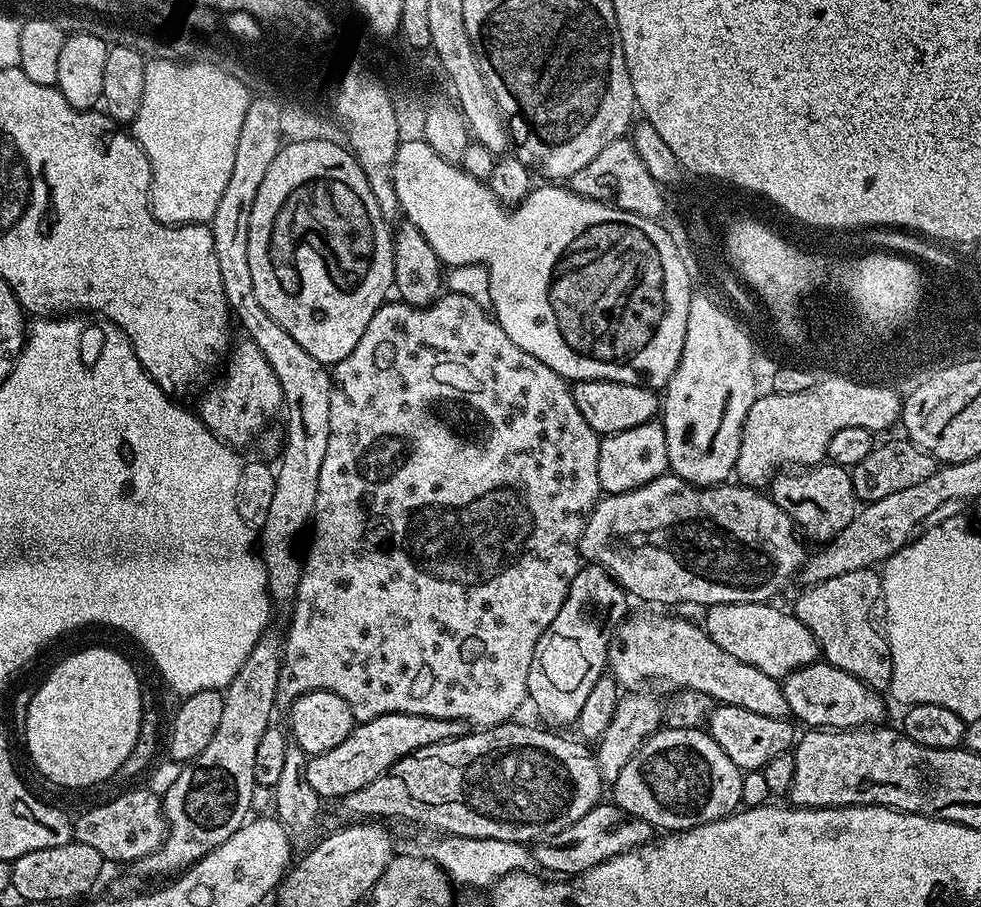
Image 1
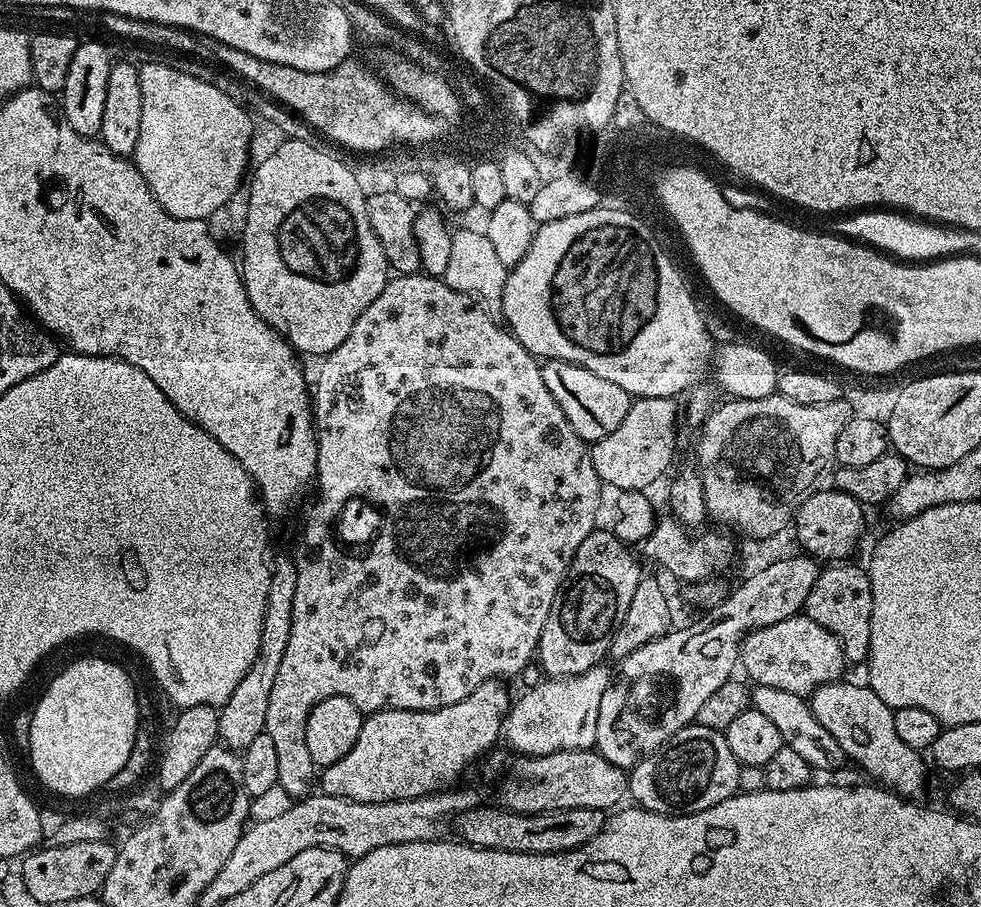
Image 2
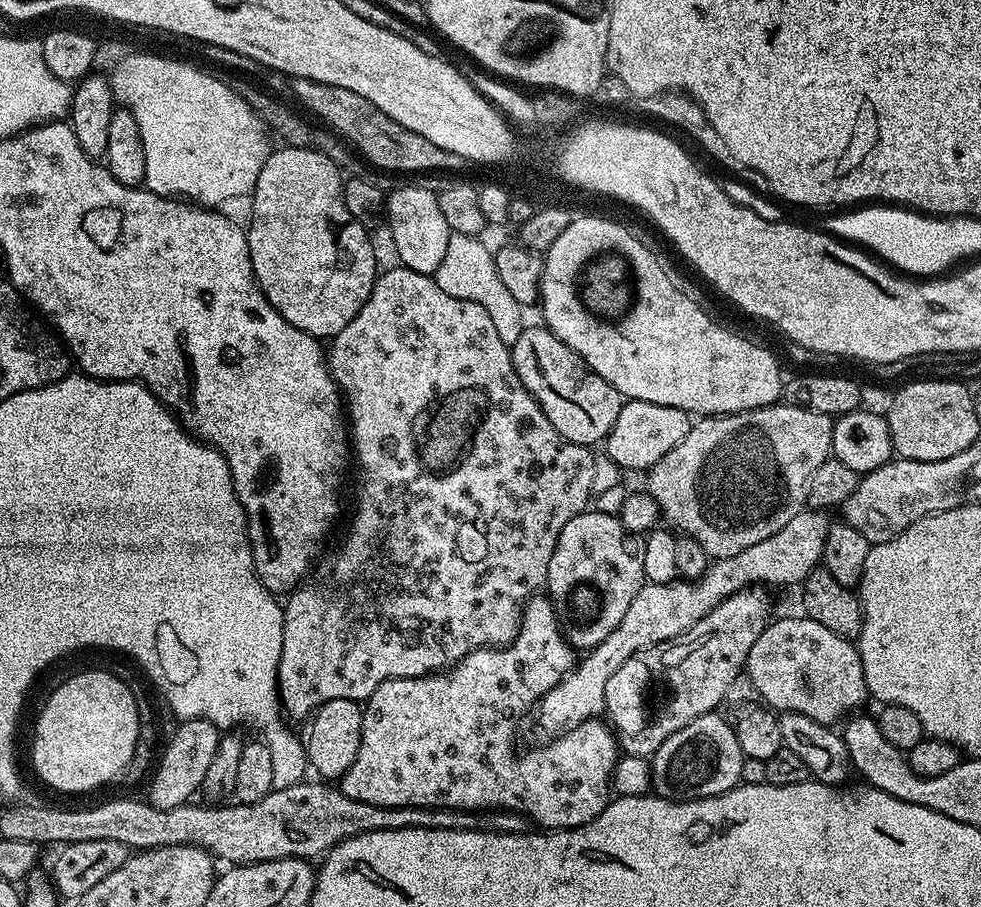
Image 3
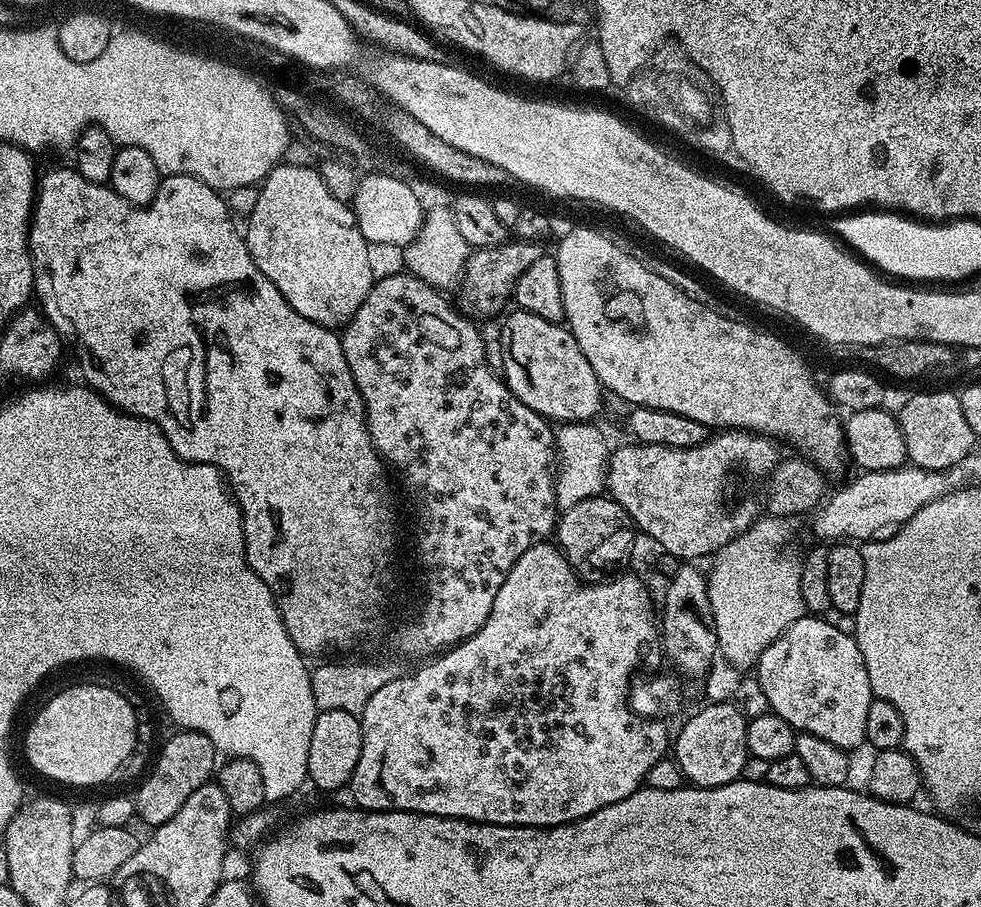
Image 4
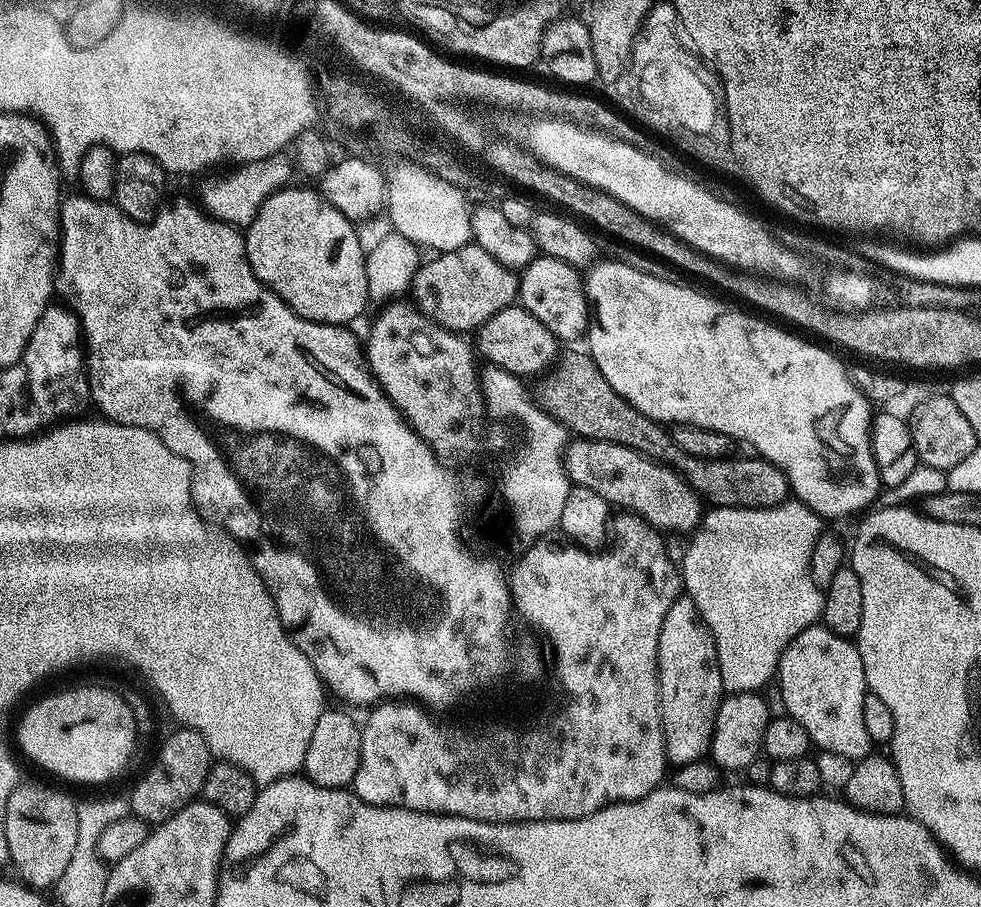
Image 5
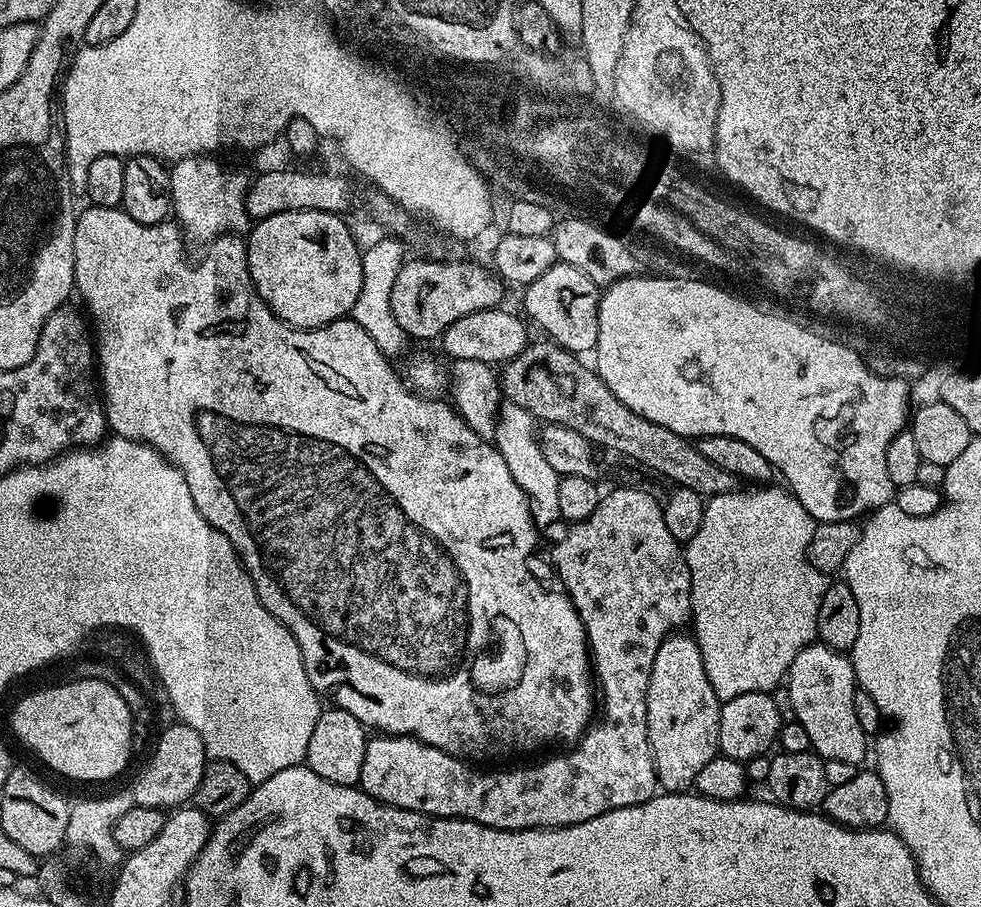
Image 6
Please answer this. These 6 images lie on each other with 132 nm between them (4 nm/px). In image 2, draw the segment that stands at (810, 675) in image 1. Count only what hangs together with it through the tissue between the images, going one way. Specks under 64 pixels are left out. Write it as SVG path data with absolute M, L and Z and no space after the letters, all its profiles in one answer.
M841 678L835 680L832 684L822 686L813 692L810 697L810 703L814 710L814 718L818 718L818 722L822 722L822 726L832 735L834 742L838 742L838 746L842 746L845 757L849 761L852 760L864 772L869 772L871 779L877 785L883 786L896 793L897 796L905 798L916 798L920 791L924 788L924 760L919 751L910 746L906 746L906 742L902 742L902 738L898 738L898 734L894 730L894 710L890 706L886 706L886 702L882 702L882 698L878 698L878 694L874 694L874 690L868 687L867 683L847 684L847 679Z

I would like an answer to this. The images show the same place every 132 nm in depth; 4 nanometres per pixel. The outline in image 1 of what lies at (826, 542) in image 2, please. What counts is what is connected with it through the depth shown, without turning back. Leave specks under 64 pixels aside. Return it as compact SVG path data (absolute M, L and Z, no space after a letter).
M831 462L805 467L803 470L784 470L772 479L770 485L772 501L790 517L793 524L805 537L813 536L816 542L832 542L856 517L858 501L852 485L852 473L849 469Z

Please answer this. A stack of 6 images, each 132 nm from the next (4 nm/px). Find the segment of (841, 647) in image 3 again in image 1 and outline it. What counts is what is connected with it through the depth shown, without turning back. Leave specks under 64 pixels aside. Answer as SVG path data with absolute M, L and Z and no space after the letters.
M775 603L766 604L714 604L707 609L702 621L702 627L715 644L726 654L734 654L738 662L746 662L746 666L754 666L762 670L762 674L770 674L770 678L783 681L785 676L791 674L807 664L817 663L820 656L820 643L802 626L802 622L791 611L783 612L775 608Z

